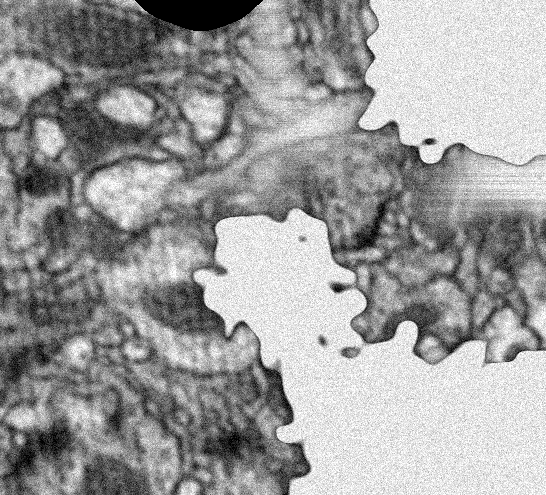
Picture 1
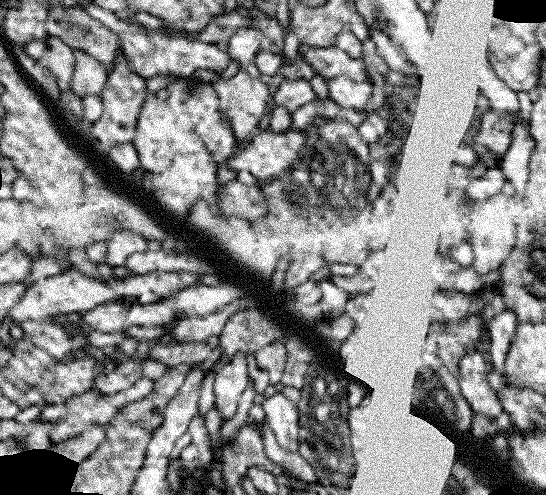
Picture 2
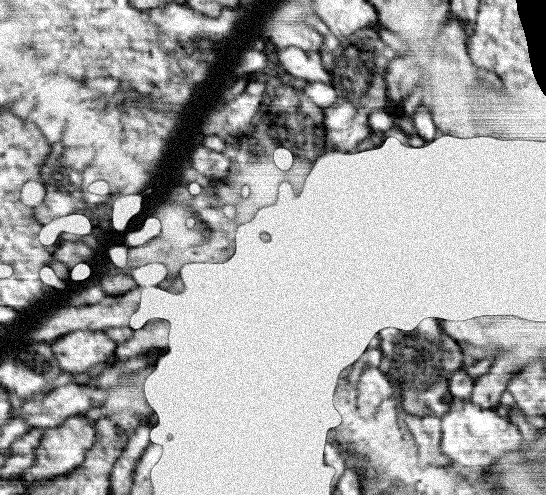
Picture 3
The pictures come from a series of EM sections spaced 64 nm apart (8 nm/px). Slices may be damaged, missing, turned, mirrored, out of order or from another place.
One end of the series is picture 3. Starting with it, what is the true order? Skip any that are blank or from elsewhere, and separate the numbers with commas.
3, 2, 1

